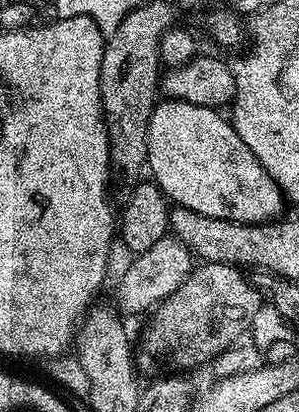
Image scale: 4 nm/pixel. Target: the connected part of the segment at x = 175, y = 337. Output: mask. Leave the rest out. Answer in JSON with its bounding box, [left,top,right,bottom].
[142,261,264,365]

